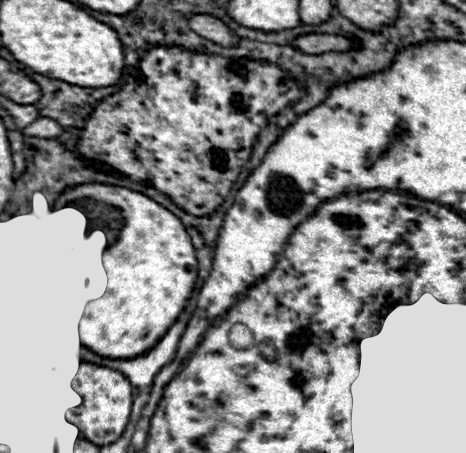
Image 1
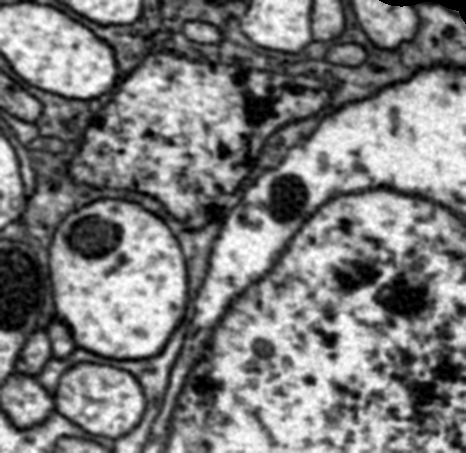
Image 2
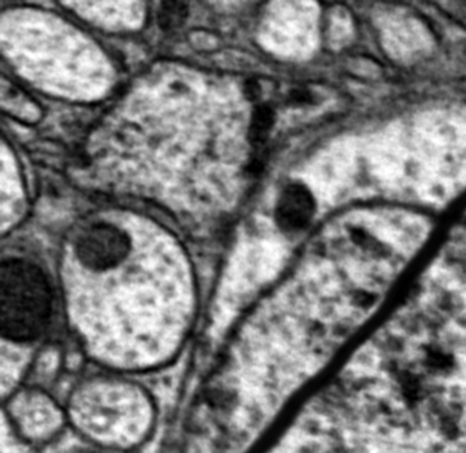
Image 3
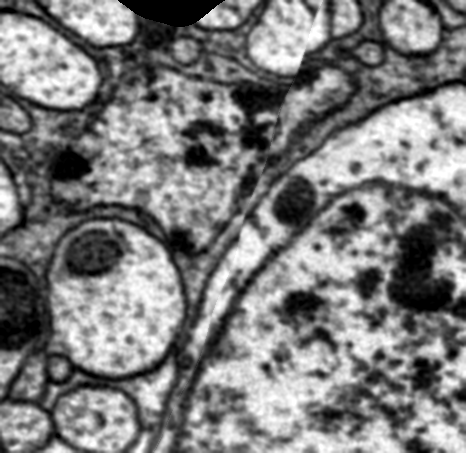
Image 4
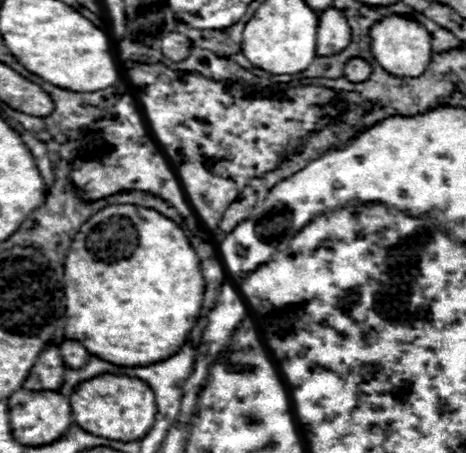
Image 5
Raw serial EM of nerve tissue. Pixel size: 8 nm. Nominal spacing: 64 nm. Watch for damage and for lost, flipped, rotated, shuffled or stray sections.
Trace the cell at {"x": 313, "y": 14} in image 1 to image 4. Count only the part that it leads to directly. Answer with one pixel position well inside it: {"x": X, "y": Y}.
{"x": 346, "y": 16}

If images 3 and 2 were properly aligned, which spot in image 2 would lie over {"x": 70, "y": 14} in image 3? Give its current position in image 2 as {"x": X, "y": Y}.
{"x": 65, "y": 9}

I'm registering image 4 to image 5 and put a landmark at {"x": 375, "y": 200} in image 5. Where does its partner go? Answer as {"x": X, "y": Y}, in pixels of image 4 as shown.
{"x": 392, "y": 185}

